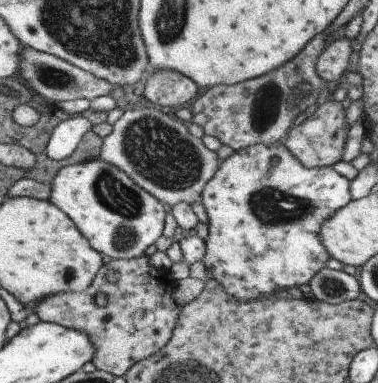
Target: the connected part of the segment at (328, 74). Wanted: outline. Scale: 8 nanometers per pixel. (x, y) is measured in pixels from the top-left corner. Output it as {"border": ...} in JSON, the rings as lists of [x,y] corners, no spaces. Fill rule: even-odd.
{"border":[[[340,37],[325,47],[323,53],[316,60],[317,75],[326,81],[335,81],[341,77],[341,73],[347,69],[351,57],[351,43],[349,39]]]}

